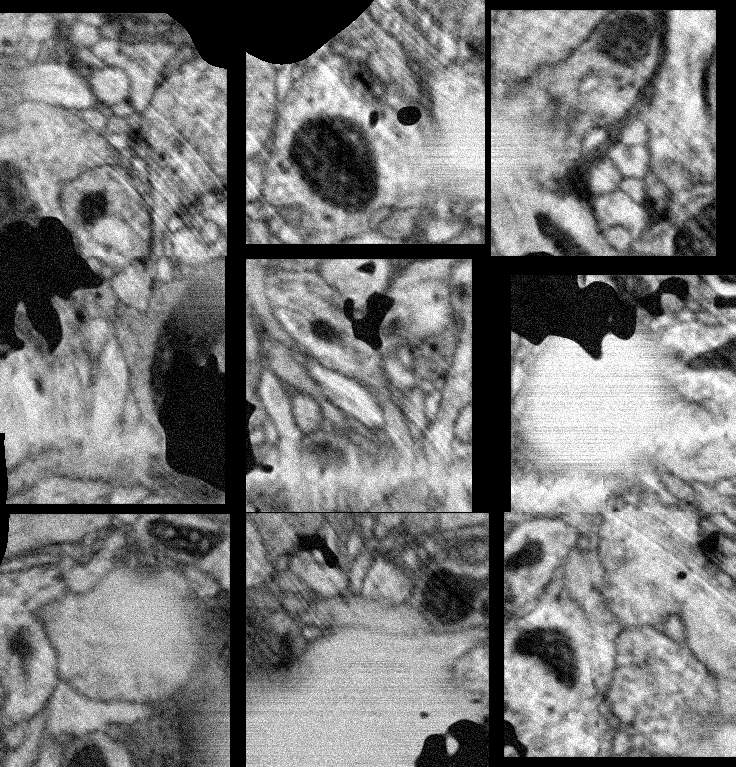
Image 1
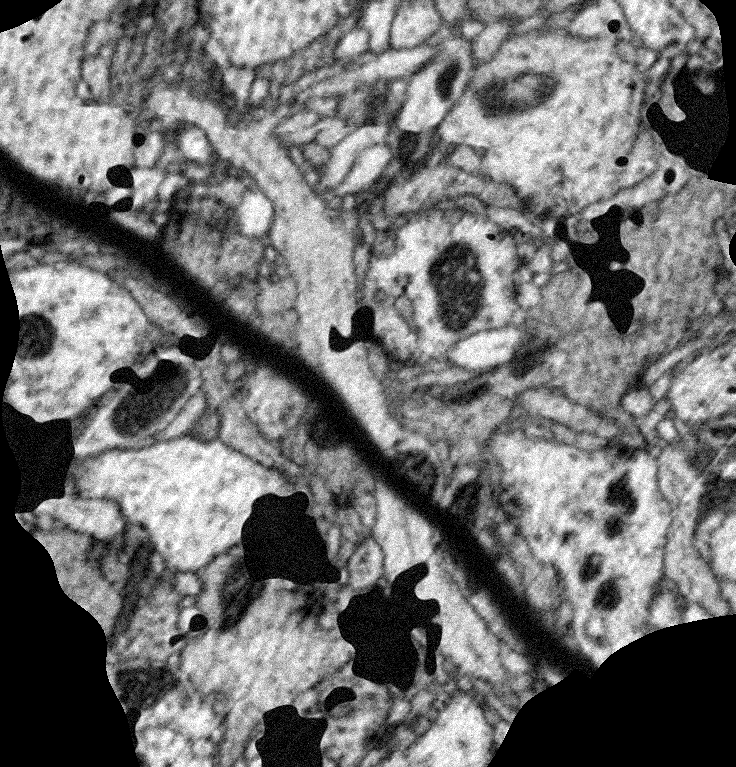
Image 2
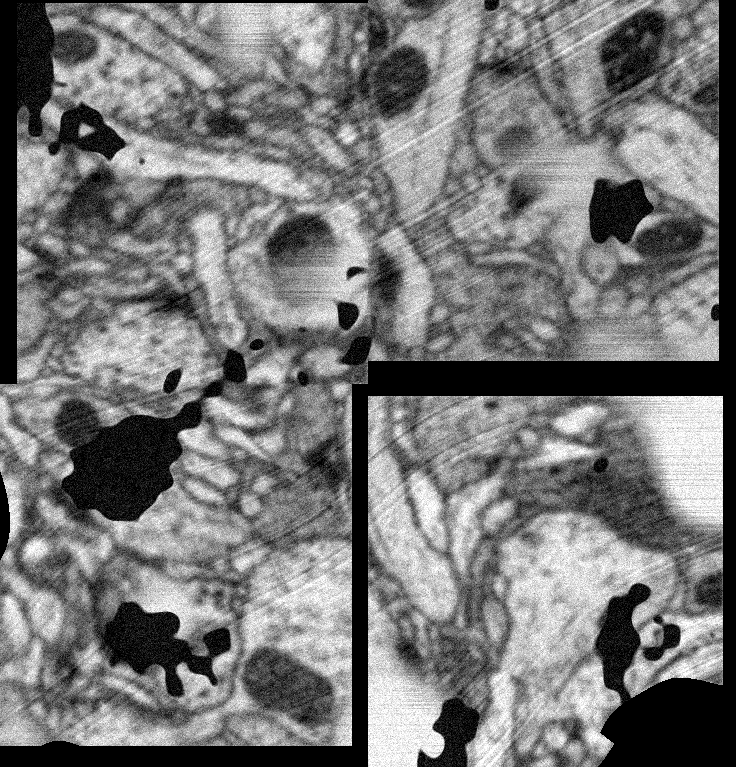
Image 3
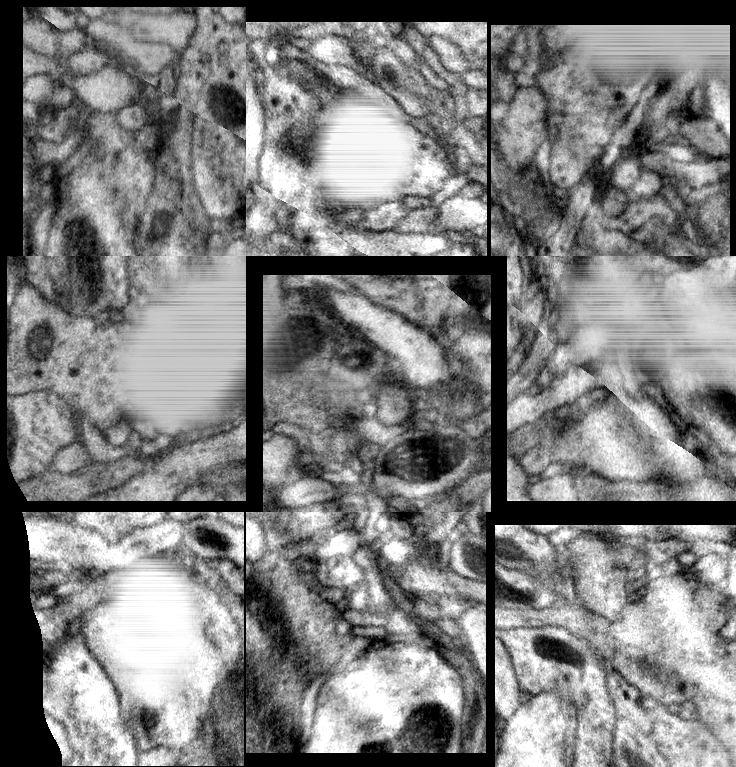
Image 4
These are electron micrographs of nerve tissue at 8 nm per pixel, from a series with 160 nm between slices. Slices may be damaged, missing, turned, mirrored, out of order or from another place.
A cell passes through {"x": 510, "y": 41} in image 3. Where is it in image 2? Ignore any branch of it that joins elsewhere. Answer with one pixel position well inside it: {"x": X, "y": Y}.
{"x": 365, "y": 563}

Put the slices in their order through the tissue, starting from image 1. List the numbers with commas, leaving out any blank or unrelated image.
1, 4, 3, 2

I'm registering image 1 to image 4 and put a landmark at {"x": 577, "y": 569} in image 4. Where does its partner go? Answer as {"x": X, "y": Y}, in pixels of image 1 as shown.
{"x": 541, "y": 555}

